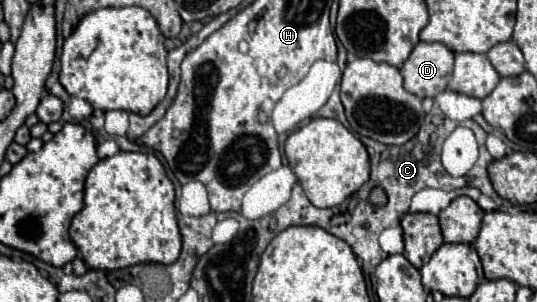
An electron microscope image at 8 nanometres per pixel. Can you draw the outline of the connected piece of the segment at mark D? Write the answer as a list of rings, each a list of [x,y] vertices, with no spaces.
[[[420,41],[400,71],[404,77],[404,87],[424,99],[446,91],[452,77],[452,67],[454,53],[446,45]]]

